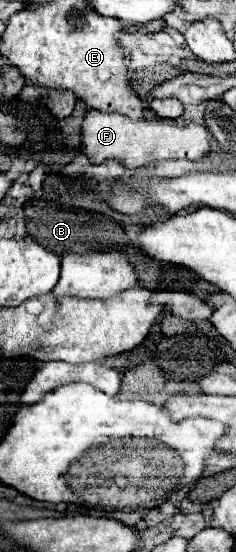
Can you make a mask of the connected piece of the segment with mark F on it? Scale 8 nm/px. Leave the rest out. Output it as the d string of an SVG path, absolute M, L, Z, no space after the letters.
M87 111L81 123L81 151L89 157L91 163L103 163L107 159L115 159L129 169L143 167L147 163L165 161L165 159L189 159L197 161L209 151L209 131L201 125L177 125L169 119L143 119L141 123L129 121L129 117L119 113L103 113L103 111Z

